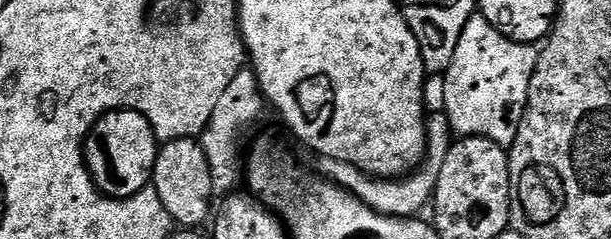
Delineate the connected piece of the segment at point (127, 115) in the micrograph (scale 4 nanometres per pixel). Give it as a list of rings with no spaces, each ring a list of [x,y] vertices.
[[[120,108],[118,112],[108,112],[106,116],[100,116],[96,124],[90,128],[83,149],[85,166],[89,169],[89,175],[92,176],[101,195],[114,200],[126,200],[150,187],[159,147],[159,139],[157,140],[156,134],[153,133],[153,124],[154,121],[143,112],[133,112],[130,108]]]

